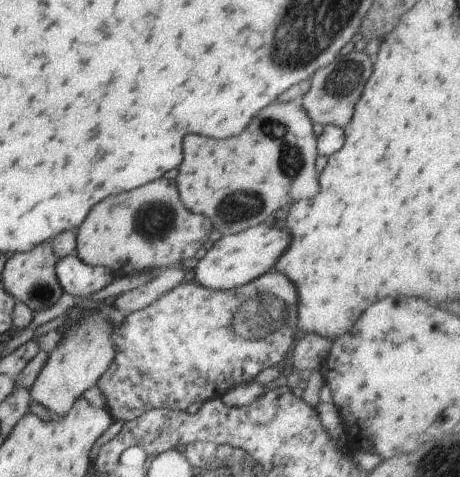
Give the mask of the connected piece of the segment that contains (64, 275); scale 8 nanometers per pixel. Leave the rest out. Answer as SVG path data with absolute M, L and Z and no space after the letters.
M76 253L58 259L55 272L64 292L82 298L104 289L117 276L114 271L104 266L84 263Z

